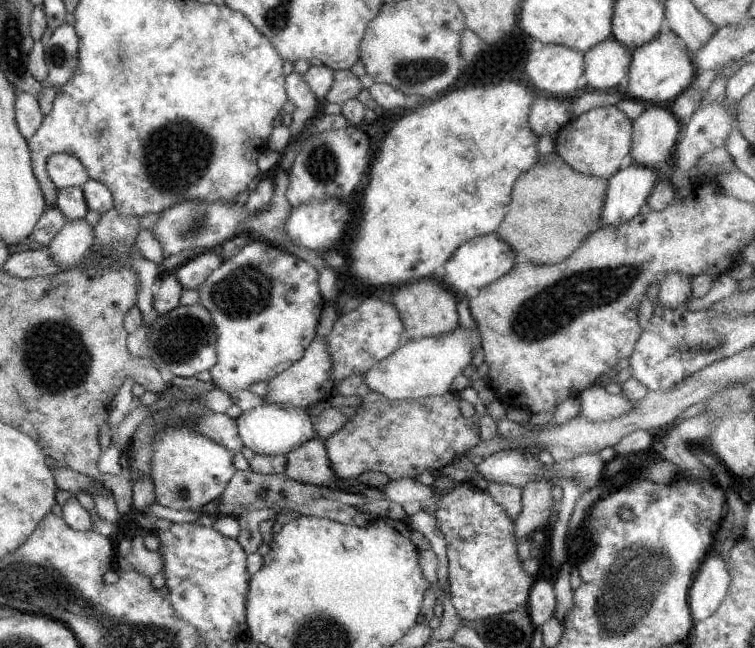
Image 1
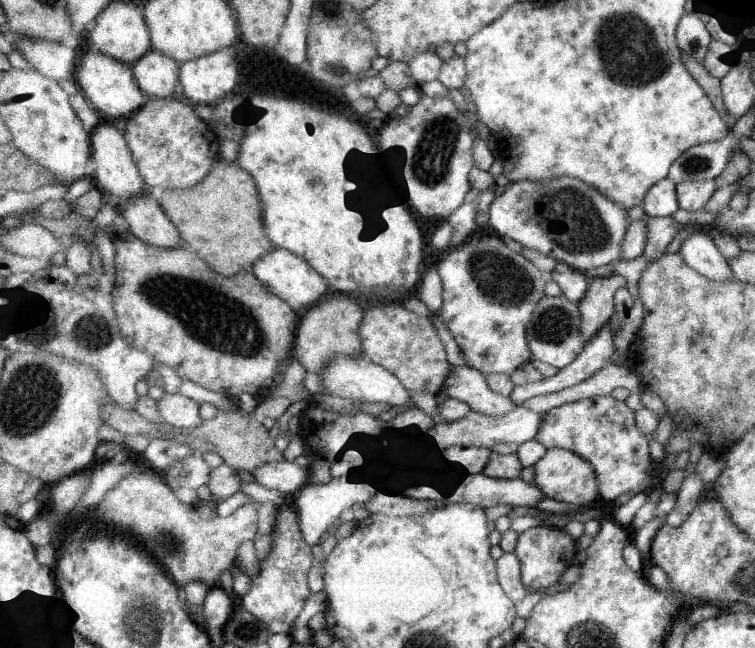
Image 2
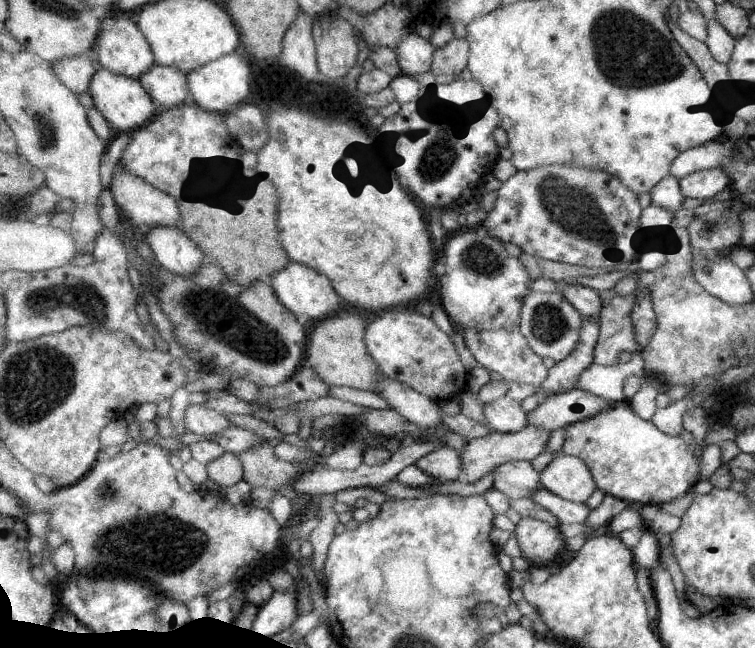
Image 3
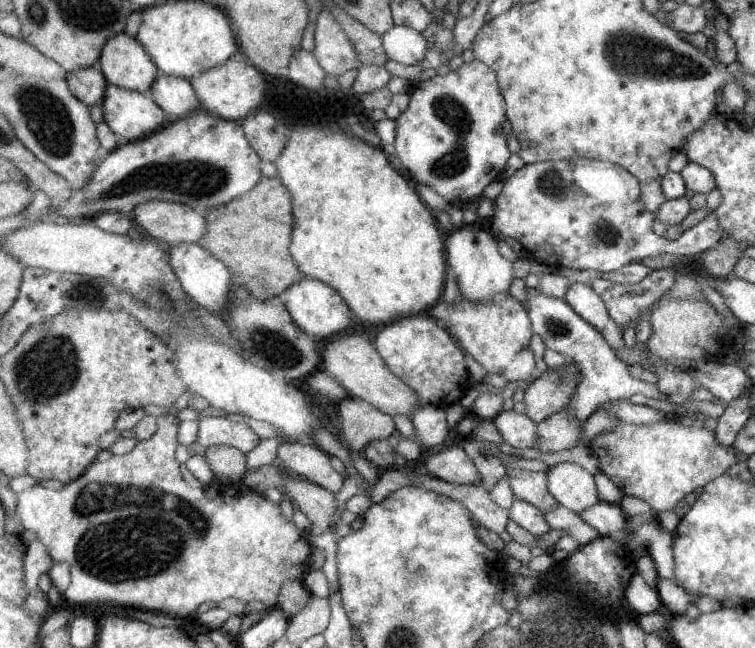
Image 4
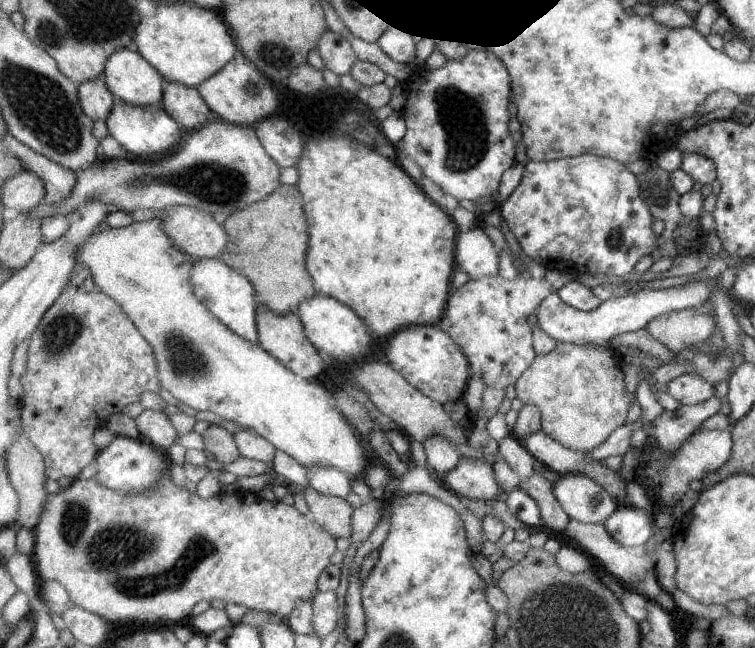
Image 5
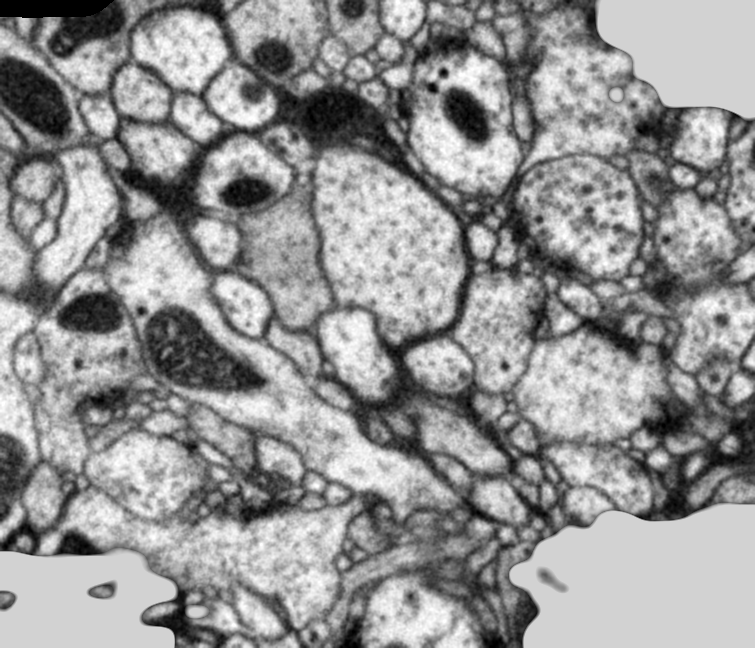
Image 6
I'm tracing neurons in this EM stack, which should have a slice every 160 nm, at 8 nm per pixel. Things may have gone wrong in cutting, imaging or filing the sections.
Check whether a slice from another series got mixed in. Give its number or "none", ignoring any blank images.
none

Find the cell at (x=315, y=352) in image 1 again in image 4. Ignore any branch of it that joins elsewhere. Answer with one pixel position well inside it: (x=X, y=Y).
(x=519, y=430)

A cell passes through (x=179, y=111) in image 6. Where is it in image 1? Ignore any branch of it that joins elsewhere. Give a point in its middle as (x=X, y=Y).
(x=605, y=64)

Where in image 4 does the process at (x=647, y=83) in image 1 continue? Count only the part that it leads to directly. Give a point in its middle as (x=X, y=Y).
(x=134, y=116)

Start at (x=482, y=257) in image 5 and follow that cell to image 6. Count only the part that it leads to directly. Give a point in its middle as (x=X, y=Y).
(x=483, y=244)

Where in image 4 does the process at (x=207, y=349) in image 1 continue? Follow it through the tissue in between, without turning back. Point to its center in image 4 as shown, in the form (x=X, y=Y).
(x=604, y=377)

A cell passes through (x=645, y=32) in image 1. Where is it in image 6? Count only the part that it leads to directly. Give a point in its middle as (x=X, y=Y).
(x=139, y=94)

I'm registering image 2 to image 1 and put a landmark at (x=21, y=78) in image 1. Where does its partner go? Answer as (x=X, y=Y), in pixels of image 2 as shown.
(x=733, y=78)

